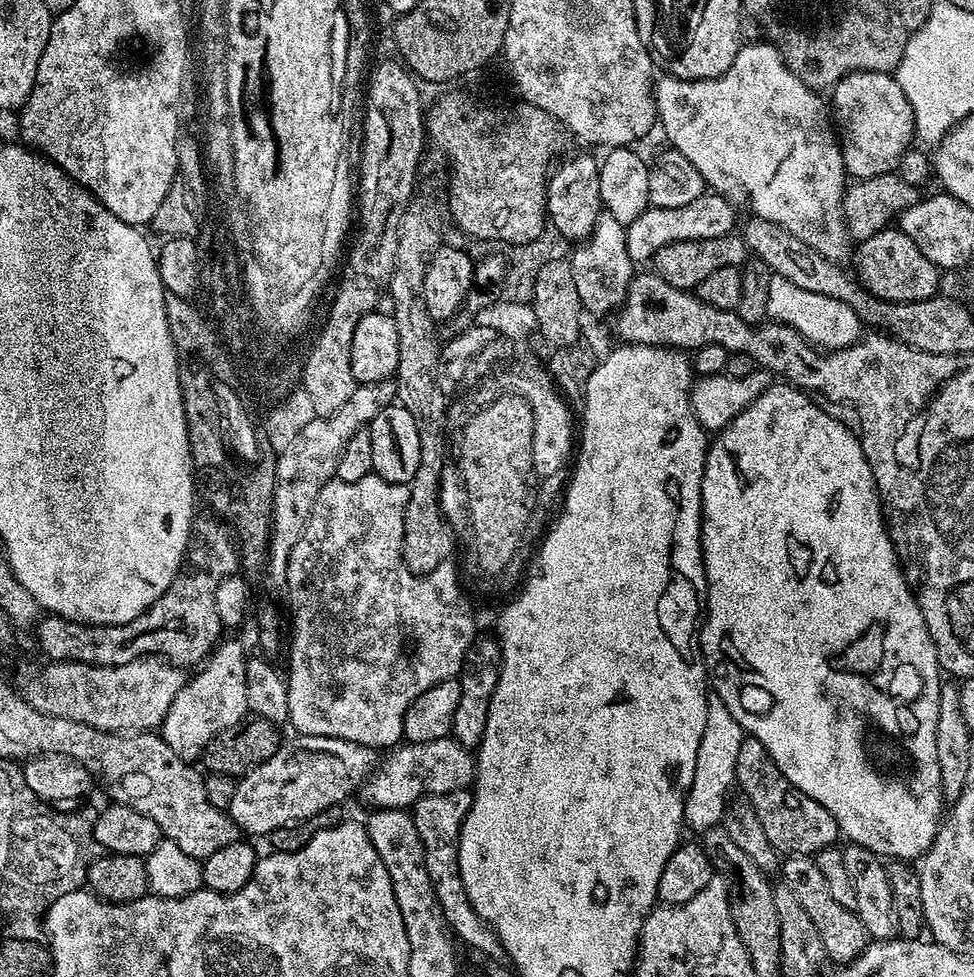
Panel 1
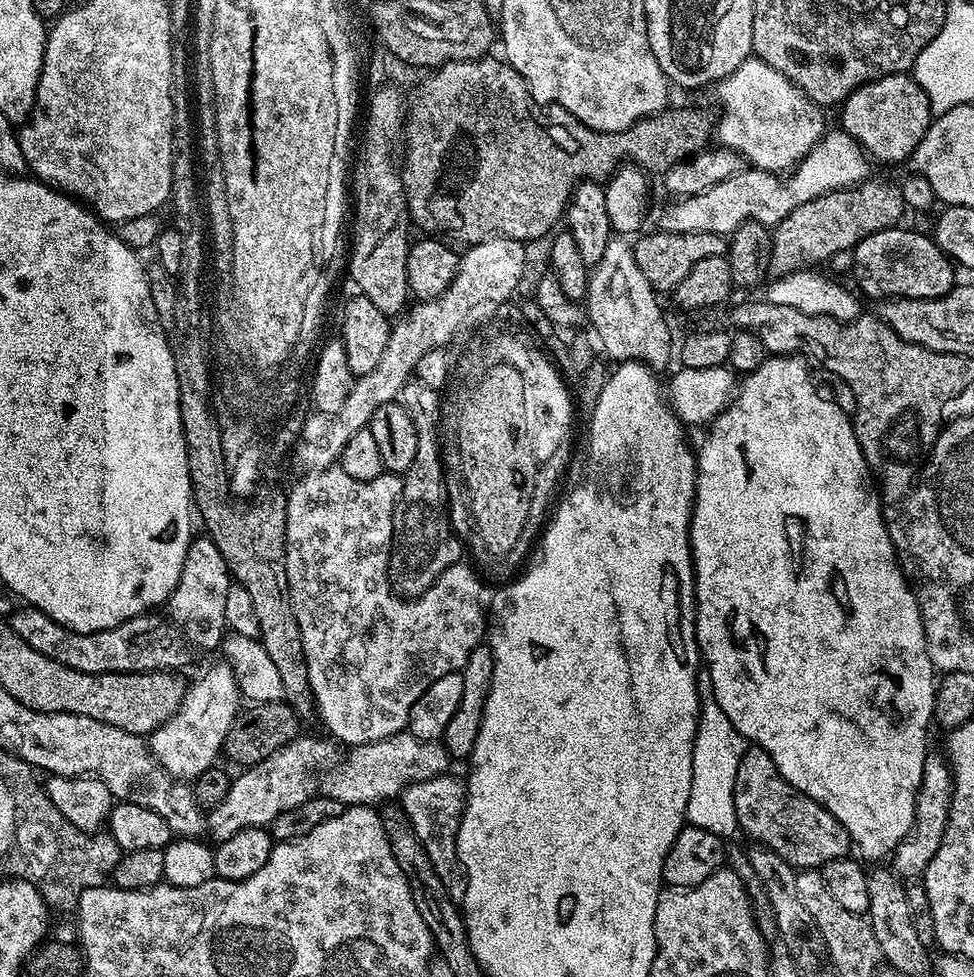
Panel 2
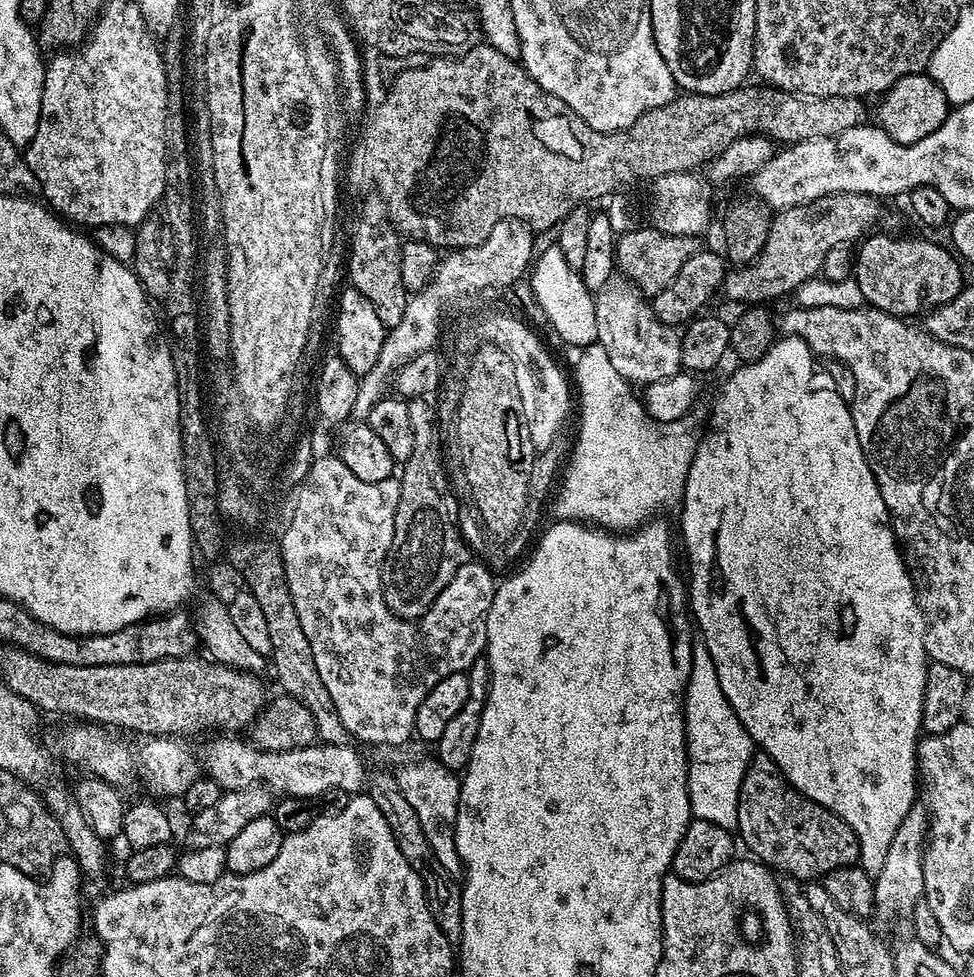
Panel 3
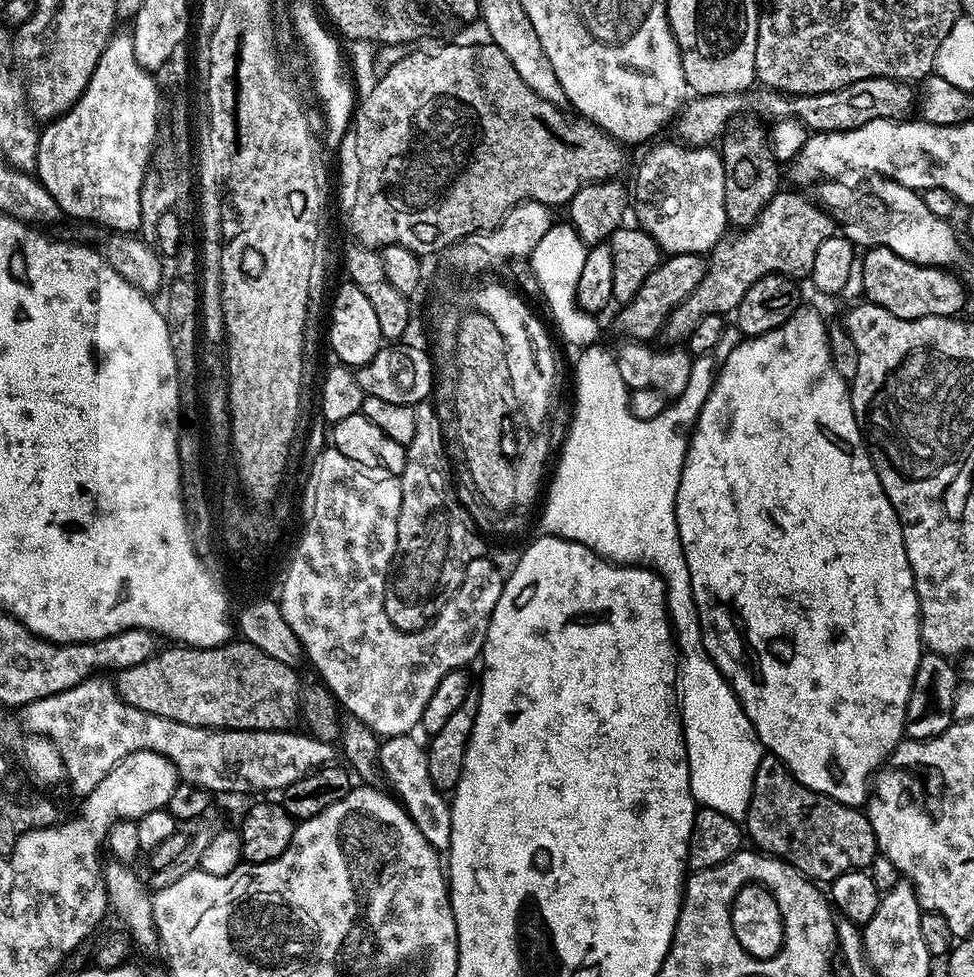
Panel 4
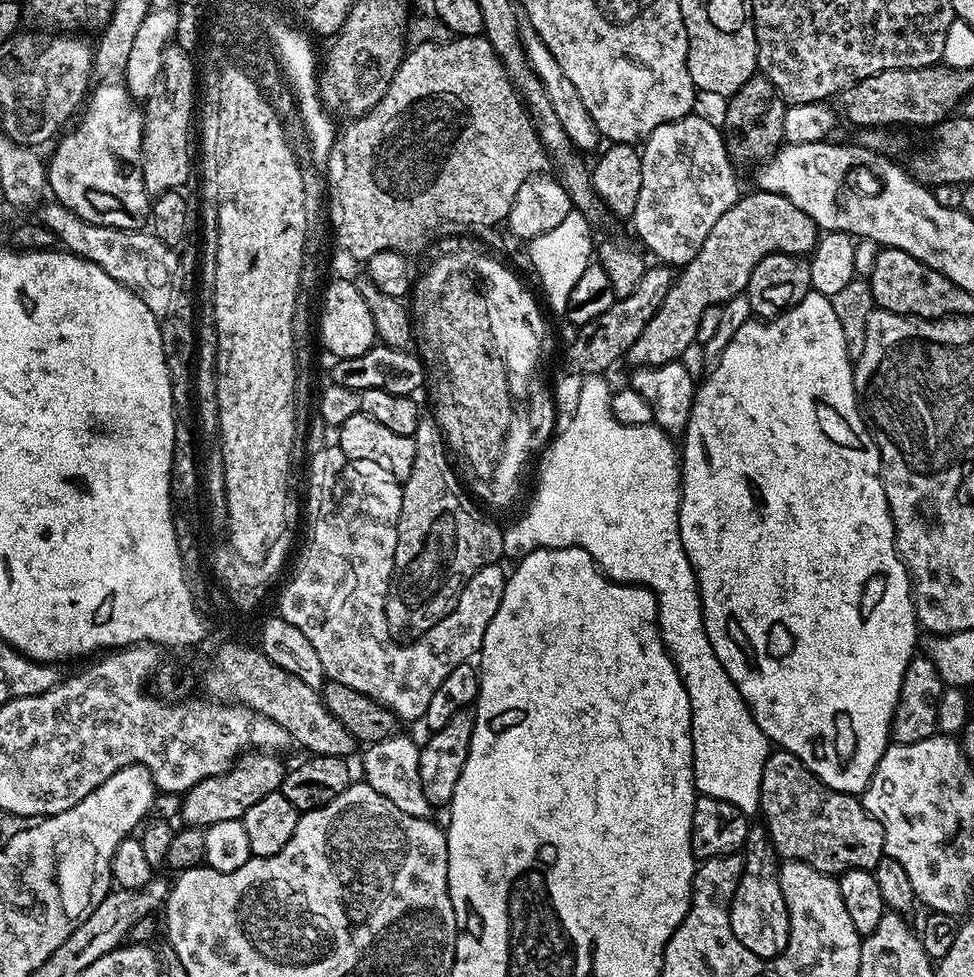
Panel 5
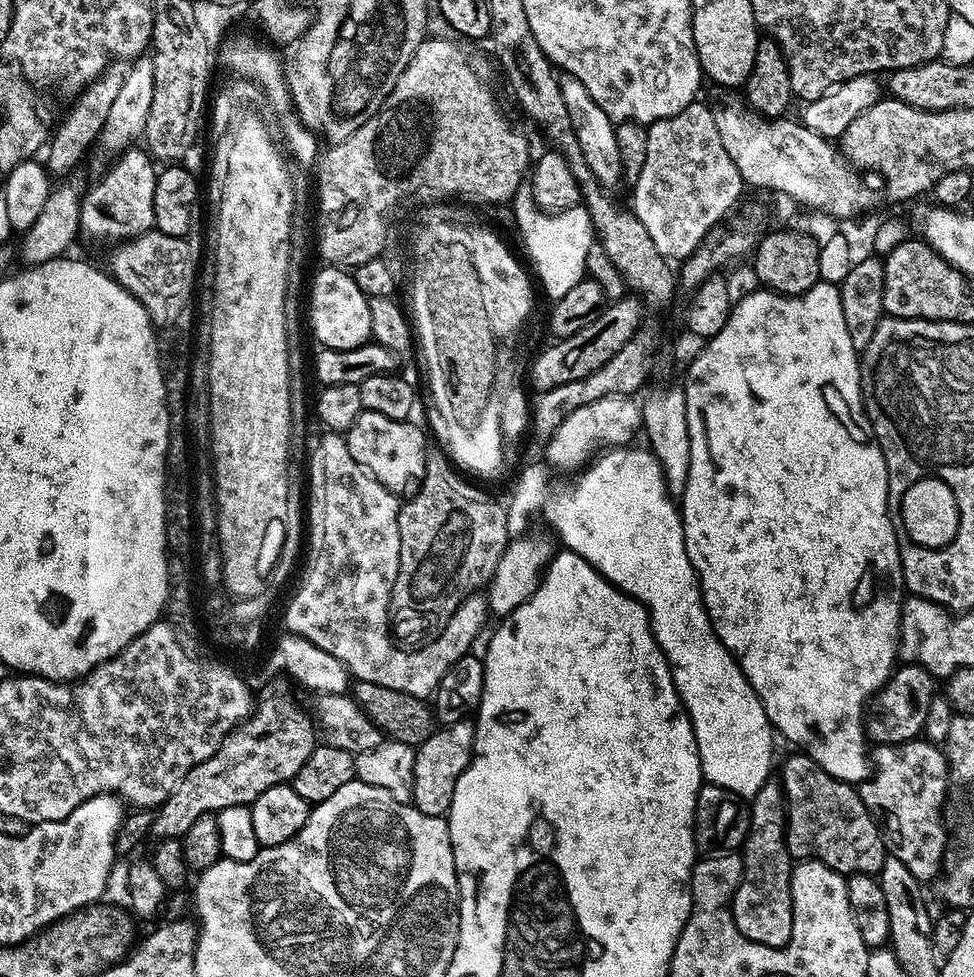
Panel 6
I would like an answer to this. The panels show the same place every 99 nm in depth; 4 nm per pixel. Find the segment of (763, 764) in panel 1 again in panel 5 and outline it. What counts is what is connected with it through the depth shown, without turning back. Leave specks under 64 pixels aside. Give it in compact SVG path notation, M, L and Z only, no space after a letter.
M769 751L766 766L762 766L759 815L764 816L763 823L776 848L777 857L784 860L806 862L819 872L839 874L849 872L851 868L874 870L885 859L884 831L879 822L864 809L863 803L851 792L839 792L826 786L797 756L789 752Z

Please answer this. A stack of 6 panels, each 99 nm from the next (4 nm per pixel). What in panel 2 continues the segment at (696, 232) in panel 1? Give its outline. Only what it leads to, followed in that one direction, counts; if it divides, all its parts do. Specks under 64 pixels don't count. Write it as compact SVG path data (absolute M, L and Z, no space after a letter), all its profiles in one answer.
M843 130L825 131L824 136L810 149L800 163L787 174L764 172L761 168L744 166L732 177L712 185L701 193L677 199L656 216L655 227L661 232L709 232L727 237L735 228L753 220L775 226L798 206L827 192L854 188L869 179L869 157L858 141Z

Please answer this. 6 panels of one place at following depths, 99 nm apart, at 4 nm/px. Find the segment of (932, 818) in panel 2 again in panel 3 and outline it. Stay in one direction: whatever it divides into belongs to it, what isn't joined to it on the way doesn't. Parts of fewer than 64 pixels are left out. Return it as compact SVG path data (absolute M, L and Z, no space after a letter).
M917 802L912 804L906 818L902 820L902 825L895 831L882 870L874 878L875 906L877 908L874 920L879 927L890 923L903 911L904 913L909 911L920 899L923 899L925 875L922 872L922 862L927 845L929 823L927 805Z

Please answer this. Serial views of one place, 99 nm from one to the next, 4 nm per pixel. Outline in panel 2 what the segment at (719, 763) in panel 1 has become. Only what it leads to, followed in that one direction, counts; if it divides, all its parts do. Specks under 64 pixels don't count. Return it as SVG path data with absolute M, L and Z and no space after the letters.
M706 670L697 675L696 690L700 693L700 715L696 718L692 781L686 820L687 823L702 826L702 830L710 830L721 838L729 838L728 836L737 835L738 832L734 810L734 778L738 778L738 762L742 762L746 741L734 722L726 718L726 710L718 706L710 674Z

